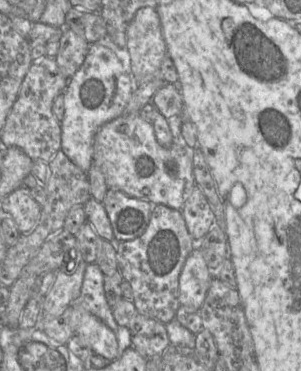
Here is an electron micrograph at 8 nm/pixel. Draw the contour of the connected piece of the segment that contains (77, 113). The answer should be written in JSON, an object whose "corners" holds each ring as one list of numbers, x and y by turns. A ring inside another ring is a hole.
{"corners":[[98,43,90,44,88,54,83,64,77,70,77,72,72,76,72,78,69,80,67,87,64,91,64,116,60,123,61,124,61,148,60,150,62,150,62,152,85,173,88,173,88,170,93,164,93,142,94,142,94,137,95,137,96,132,99,130,99,128,102,125,104,125,105,123,111,120,116,119,117,117,120,117,123,114,124,109,127,103,129,102,130,97,133,91,135,90,135,88,136,88,136,84,131,74,131,60,130,60,130,69,126,70,122,62,120,61,120,59,110,48,100,45]]}

